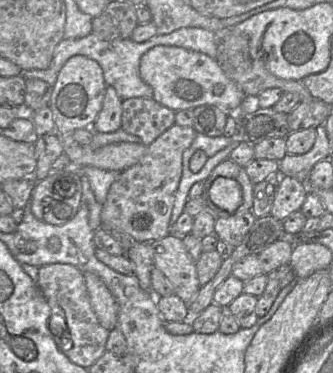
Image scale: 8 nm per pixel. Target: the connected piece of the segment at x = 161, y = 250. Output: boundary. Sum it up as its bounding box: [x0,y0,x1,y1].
[151,231,201,304]

